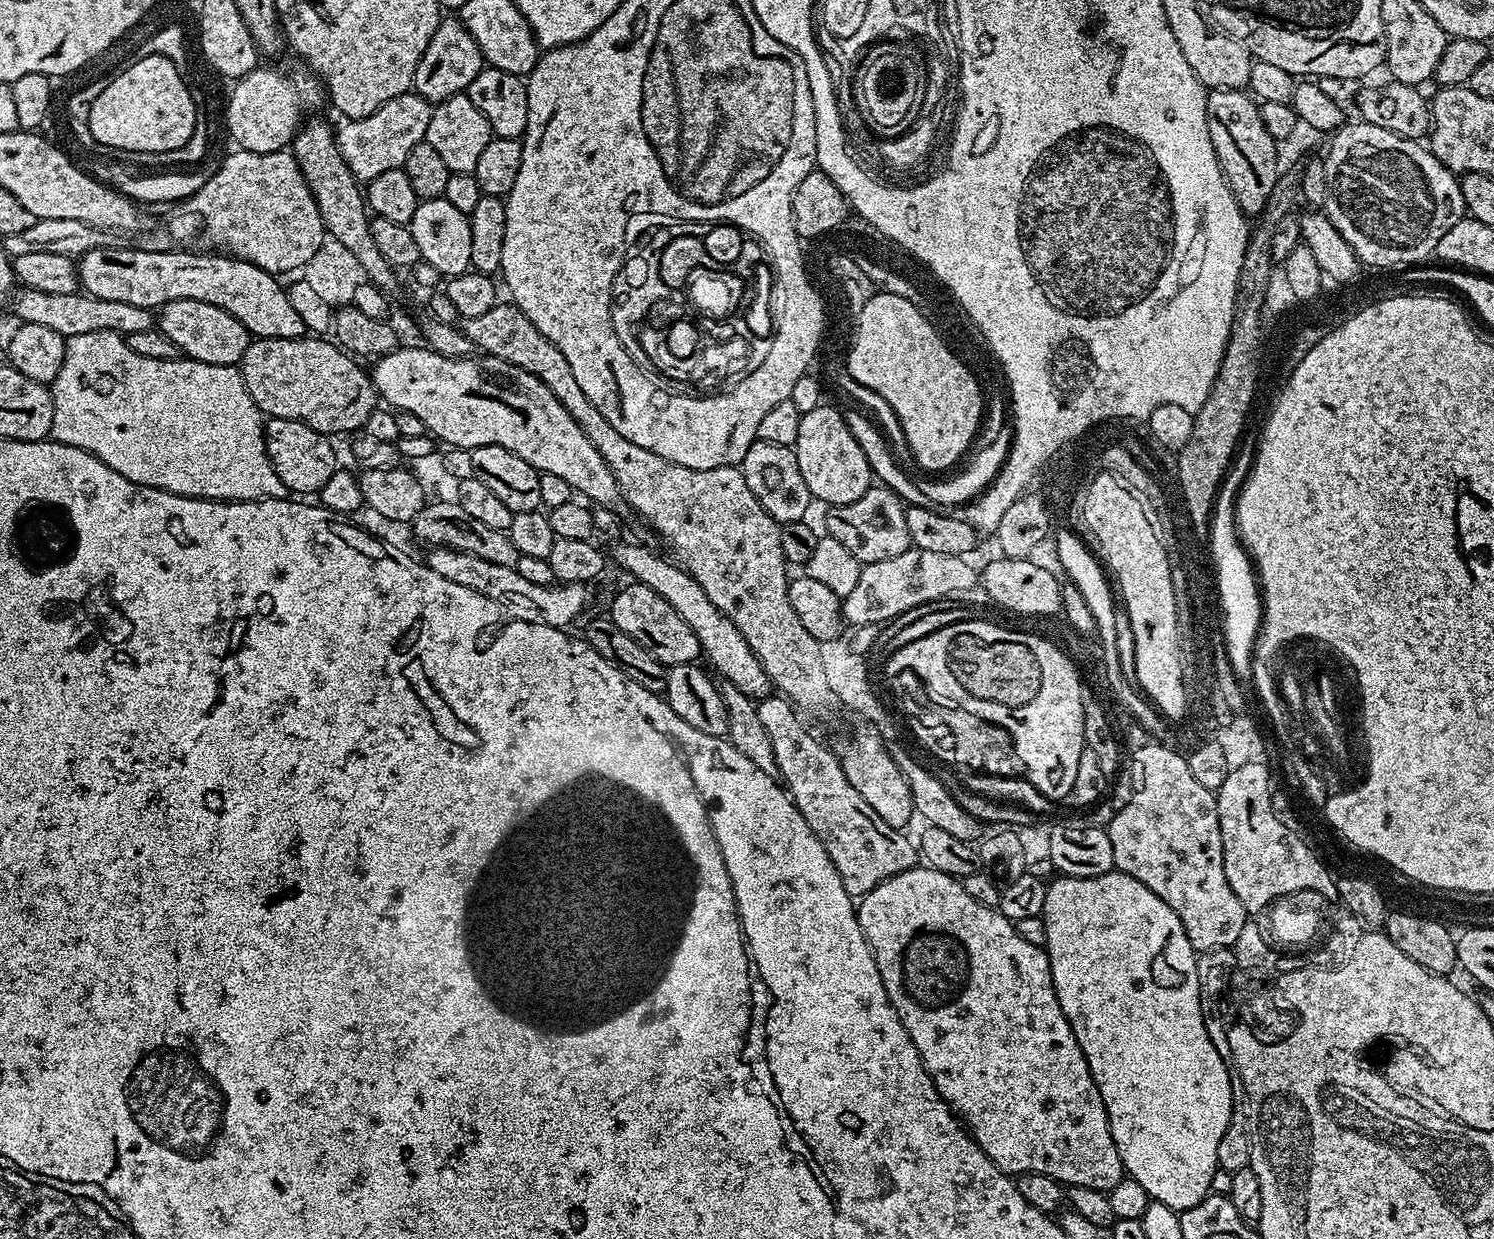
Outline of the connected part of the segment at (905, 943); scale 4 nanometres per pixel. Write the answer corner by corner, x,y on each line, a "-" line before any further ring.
927,866
907,868
904,872
899,872
897,876
876,884
874,890
867,892
859,901
858,915
860,928
864,931
864,936
872,948
872,957
876,960
878,974
886,986
886,994
902,1026
906,1026
906,1034
910,1034
938,1094
959,1117
978,1147
1003,1172
1009,1174
1040,1172
1042,1175
1048,1175
1059,1181
1061,1185
1090,1187
1105,1194
1118,1186
1120,1180
1125,1179
1126,1176
1124,1163
1114,1146
1114,1138
1110,1134
1102,1094
1098,1094
1098,1086
1090,1074
1090,1066
1078,1046
1078,1038
1074,1038
1074,1030
1066,1014
1062,1014
1062,1006
1058,1006
1047,951
1026,942
1026,938
1018,934
1015,923
1005,918
1000,911
974,902
974,898
966,894
963,883
957,877
947,876

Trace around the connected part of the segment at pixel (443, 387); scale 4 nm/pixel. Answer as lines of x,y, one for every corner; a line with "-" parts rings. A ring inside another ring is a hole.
398,346
390,354
379,357
373,363
376,365
370,368
376,395
389,409
414,414
414,418
422,422
425,433
431,434
439,443
441,440
444,446
469,450
478,446
502,446
530,462
537,472
558,474
558,478
570,482
573,493
580,495
581,492
585,501
593,500
593,505
613,510
625,507
618,482
602,454
598,454
594,442
586,438
582,426
574,422
566,406
554,398
552,391
537,376
496,356
443,356
430,347
419,347

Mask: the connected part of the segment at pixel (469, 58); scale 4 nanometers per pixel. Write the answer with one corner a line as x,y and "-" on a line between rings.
441,19
440,25
434,30
434,38
430,38
430,46
422,54
416,67
414,91
423,100
439,102
467,93
470,82
478,78
478,74
486,67
484,55
480,53
478,42
466,30
466,26
459,19

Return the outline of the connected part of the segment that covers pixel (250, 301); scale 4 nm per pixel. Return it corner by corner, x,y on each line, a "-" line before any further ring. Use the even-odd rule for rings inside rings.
125,246
123,248
95,248
78,260
78,284
89,296
110,298
110,302
130,302
130,306
142,306
159,310
175,300
210,302
226,314
238,318
242,326
253,337
294,338
305,335
304,324
298,318
285,285
279,284
271,272
262,270
248,260
238,260
231,254
217,254
212,250
173,250
170,252
148,252
144,248

